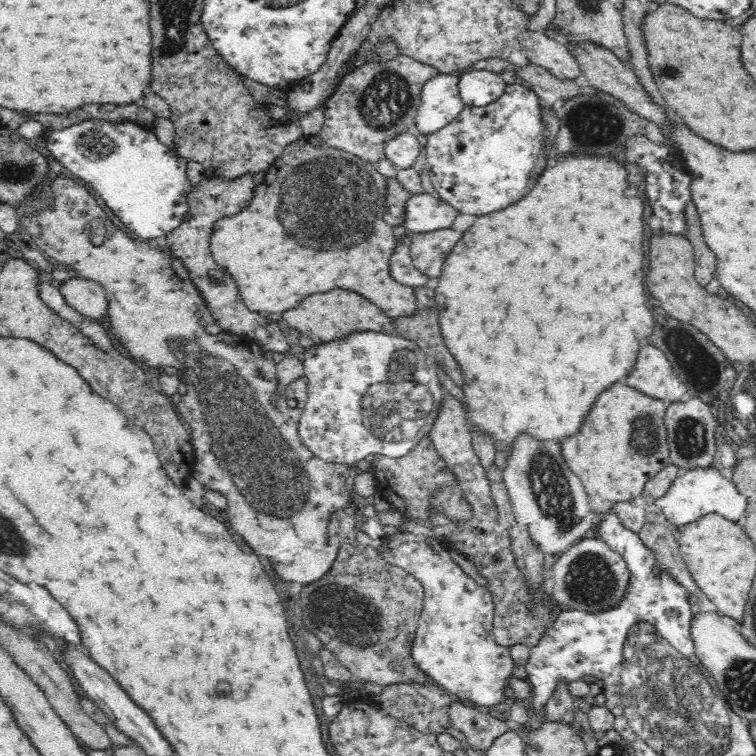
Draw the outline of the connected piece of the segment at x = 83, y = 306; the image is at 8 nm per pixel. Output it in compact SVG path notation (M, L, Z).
M71 273L58 288L65 302L81 316L92 320L104 319L107 294L99 283Z

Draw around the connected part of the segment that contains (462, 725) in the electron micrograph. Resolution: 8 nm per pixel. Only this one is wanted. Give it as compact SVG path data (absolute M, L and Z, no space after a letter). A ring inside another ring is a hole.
M458 701L450 705L449 722L454 729L464 733L471 748L480 752L485 752L493 738L510 730L505 721Z

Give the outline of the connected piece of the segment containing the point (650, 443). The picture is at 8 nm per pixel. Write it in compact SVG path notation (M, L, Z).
M614 382L604 392L600 392L600 396L594 400L578 432L559 440L568 466L582 481L593 513L609 511L616 500L631 500L639 496L643 491L644 483L669 464L665 424L665 412L668 405L668 401L652 398L632 388L626 382Z

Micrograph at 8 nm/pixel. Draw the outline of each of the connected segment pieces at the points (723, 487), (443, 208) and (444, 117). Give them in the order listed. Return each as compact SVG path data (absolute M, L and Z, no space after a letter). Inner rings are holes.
M692 469L680 473L670 488L655 501L665 517L676 527L696 522L700 517L716 513L726 520L742 523L748 506L748 497L744 496L727 474L718 470Z
M432 192L412 194L405 210L405 227L412 232L450 228L459 210Z
M442 71L420 88L420 106L415 120L416 132L424 135L446 126L460 114L463 100L459 93L460 72Z

